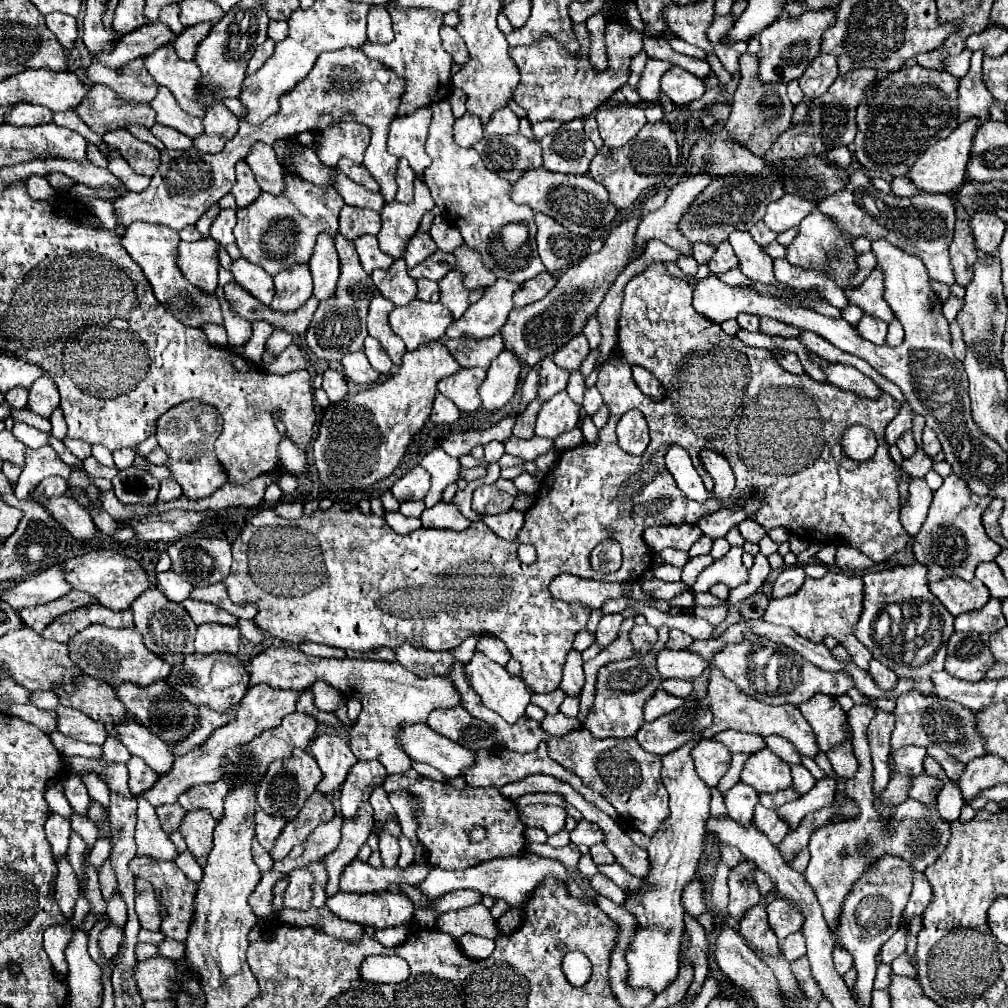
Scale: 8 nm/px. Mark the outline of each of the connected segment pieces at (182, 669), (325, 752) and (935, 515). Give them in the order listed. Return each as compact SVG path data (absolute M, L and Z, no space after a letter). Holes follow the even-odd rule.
M188 654L186 660L178 662L172 666L166 682L172 690L180 692L190 704L198 706L198 704L208 704L212 710L218 712L226 712L232 704L240 704L240 700L244 698L246 690L248 690L248 672L244 668L244 664L234 656L234 654Z
M324 734L314 738L310 752L324 774L322 782L318 784L318 792L322 792L324 796L338 792L346 780L348 770L352 768L352 764L356 764L356 756L352 754L348 742L338 734Z
M956 474L944 478L944 484L934 492L934 500L928 512L926 522L922 524L920 532L914 536L914 556L920 564L928 566L928 580L938 582L948 576L958 576L964 580L974 578L974 570L980 562L990 562L1000 554L1000 546L988 538L982 526L982 514L992 502L992 496L976 496L970 492L968 484L960 480ZM962 532L966 538L968 556L960 556L958 548L954 546L954 536Z

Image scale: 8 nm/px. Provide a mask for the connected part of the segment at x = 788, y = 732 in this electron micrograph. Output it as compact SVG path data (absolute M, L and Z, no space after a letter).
M712 668L710 672L710 682L708 682L708 702L714 714L714 722L712 728L706 728L704 732L700 732L700 736L696 736L696 740L700 738L712 738L716 732L722 730L740 730L740 732L750 732L750 734L760 734L760 736L770 736L770 734L780 734L784 738L788 738L798 752L814 758L818 754L818 744L814 738L814 732L810 728L810 724L806 722L806 718L800 714L800 710L792 704L784 704L784 706L770 706L770 704L762 704L758 700L754 700L752 696L740 692L736 688L736 684L732 684L730 680L724 680L722 672L718 668Z

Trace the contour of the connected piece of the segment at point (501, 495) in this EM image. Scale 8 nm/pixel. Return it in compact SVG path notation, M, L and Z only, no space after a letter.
M480 486L474 490L472 508L480 514L502 514L512 510L514 496L498 490L496 486Z

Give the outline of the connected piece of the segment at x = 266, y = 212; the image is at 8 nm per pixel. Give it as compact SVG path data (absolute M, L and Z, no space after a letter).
M286 172L284 192L280 196L262 192L250 206L236 210L236 246L240 248L242 258L264 268L270 276L296 264L308 264L318 234L326 232L332 236L338 232L338 214L342 206L342 196L334 186L316 186L292 172Z

